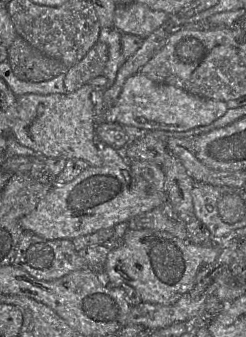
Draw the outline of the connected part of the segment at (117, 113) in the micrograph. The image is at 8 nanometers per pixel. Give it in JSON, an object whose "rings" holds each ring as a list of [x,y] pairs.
{"rings":[[[138,72],[124,82],[115,105],[107,112],[105,122],[134,126],[144,131],[186,131],[212,123],[227,109],[226,101],[200,97],[174,85],[156,83]]]}

